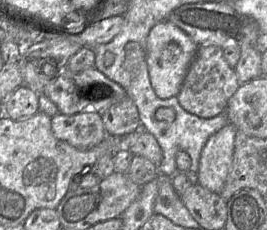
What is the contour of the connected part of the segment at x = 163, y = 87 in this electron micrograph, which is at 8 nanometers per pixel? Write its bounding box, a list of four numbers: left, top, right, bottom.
[146,20,198,99]

